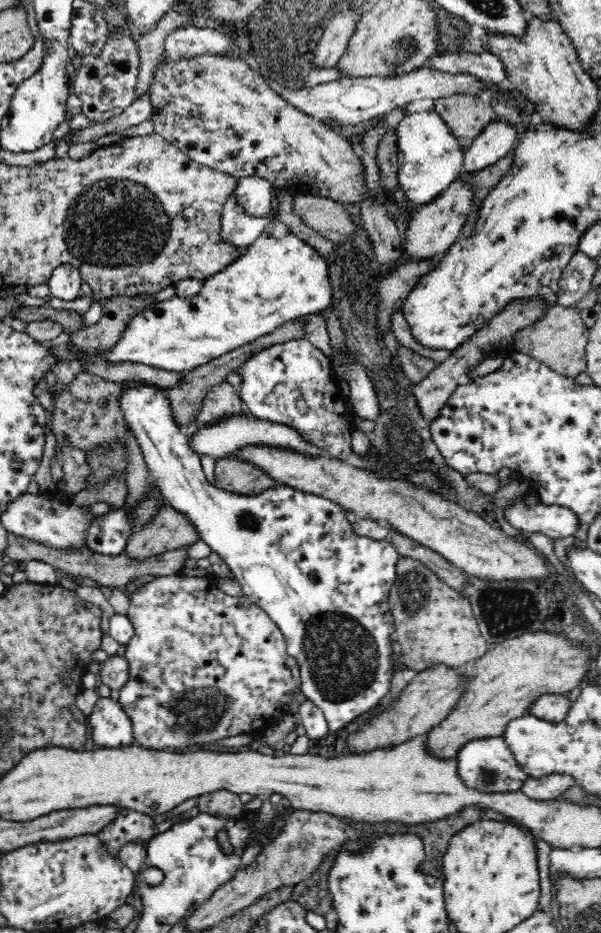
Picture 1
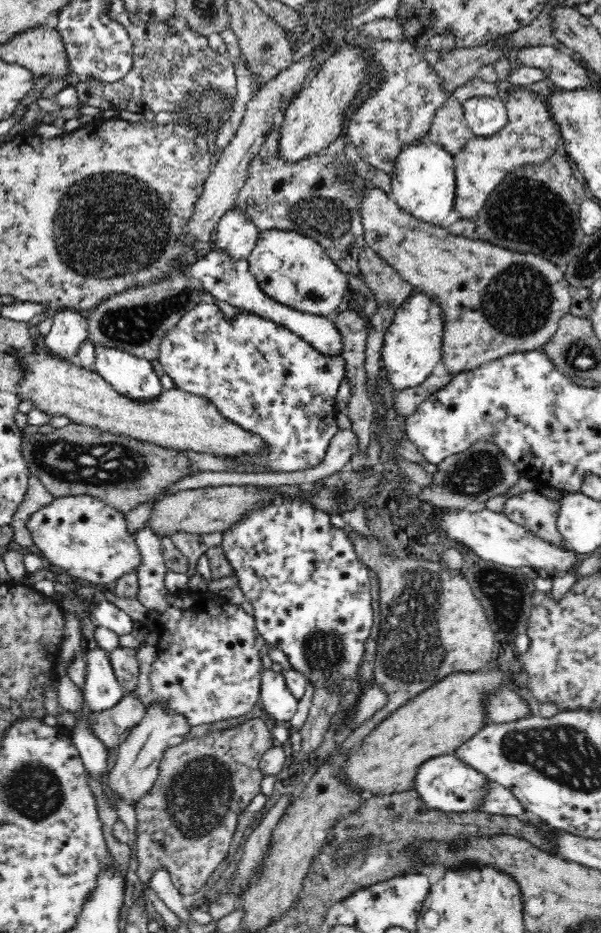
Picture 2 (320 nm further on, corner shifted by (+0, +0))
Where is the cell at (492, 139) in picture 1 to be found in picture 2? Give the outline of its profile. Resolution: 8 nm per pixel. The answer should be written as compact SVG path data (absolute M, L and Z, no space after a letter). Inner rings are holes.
M476 97L463 102L466 125L475 136L488 138L508 124L506 102L499 97Z

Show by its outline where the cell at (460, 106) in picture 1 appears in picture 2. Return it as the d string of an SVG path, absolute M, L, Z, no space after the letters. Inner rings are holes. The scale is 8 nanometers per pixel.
M450 95L435 111L427 139L455 155L474 138L472 130L466 125L463 102Z

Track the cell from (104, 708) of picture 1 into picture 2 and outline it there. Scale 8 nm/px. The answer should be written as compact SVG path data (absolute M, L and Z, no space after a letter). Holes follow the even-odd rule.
M100 647L86 651L87 673L82 690L84 702L91 712L113 708L125 691L117 681L108 652Z

